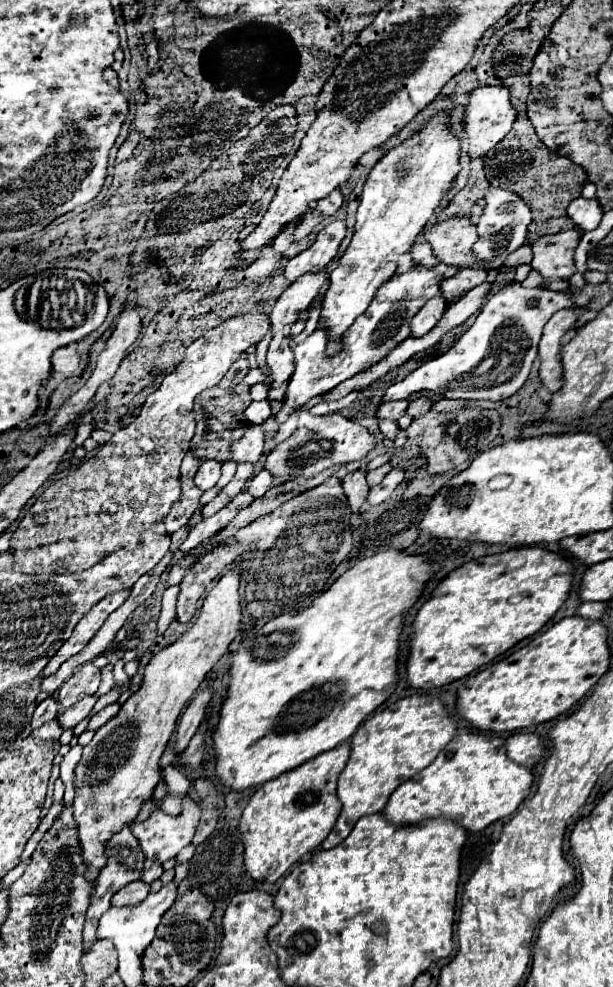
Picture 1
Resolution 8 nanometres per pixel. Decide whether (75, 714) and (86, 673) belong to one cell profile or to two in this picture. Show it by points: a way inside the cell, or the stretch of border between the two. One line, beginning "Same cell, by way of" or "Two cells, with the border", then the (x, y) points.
Two cells, with the border (66, 709), (70, 708), (71, 706), (74, 706), (77, 702), (79, 702), (79, 700), (82, 700), (87, 696), (95, 694)

